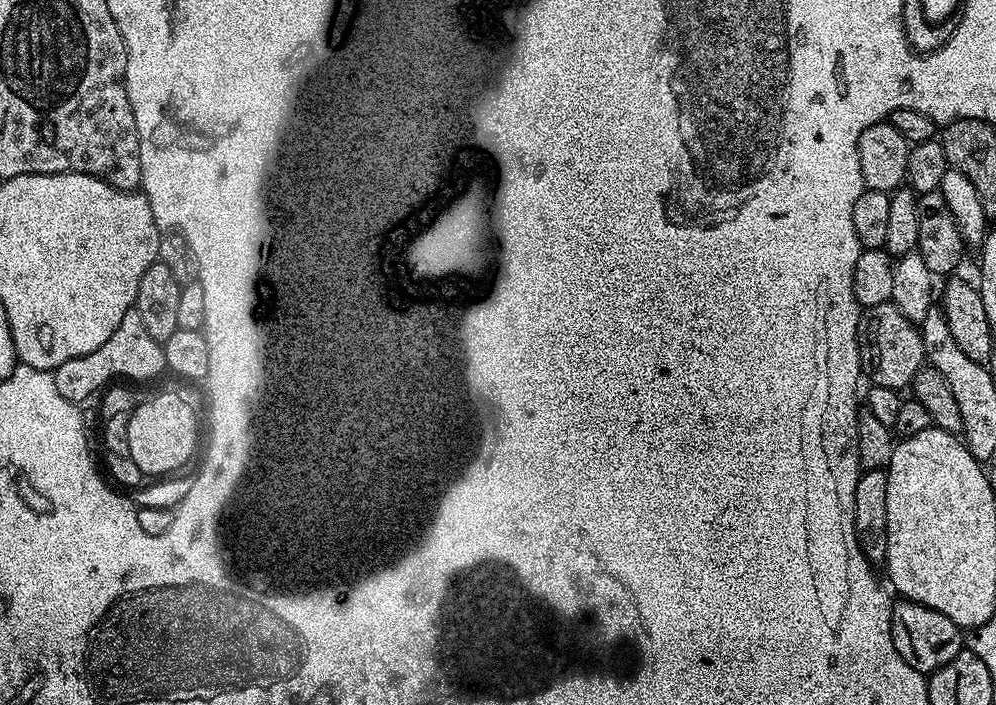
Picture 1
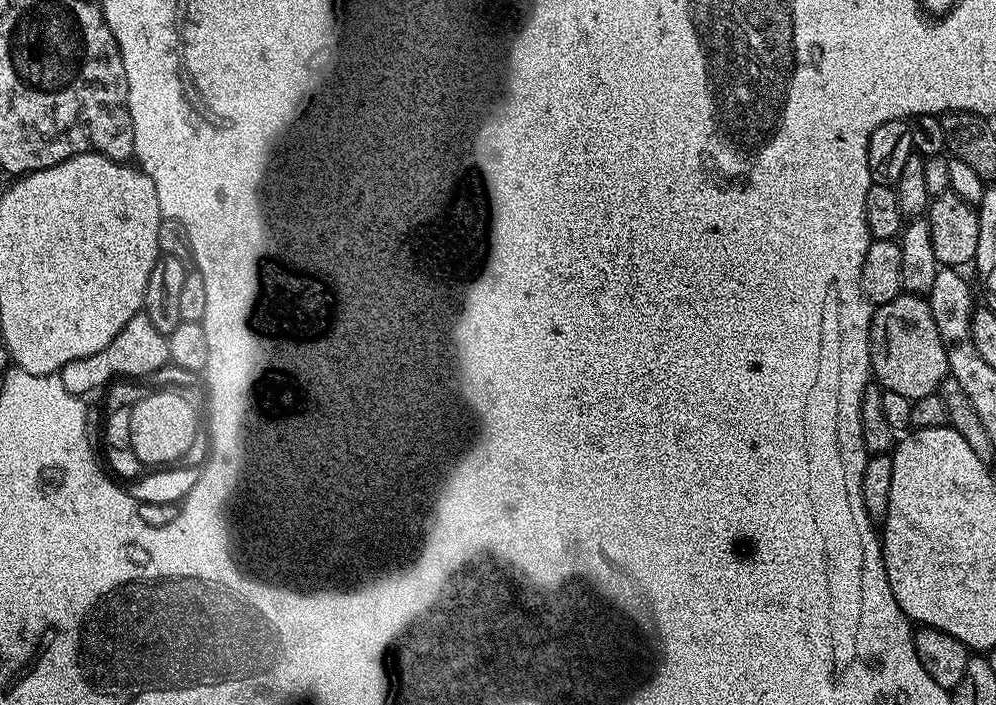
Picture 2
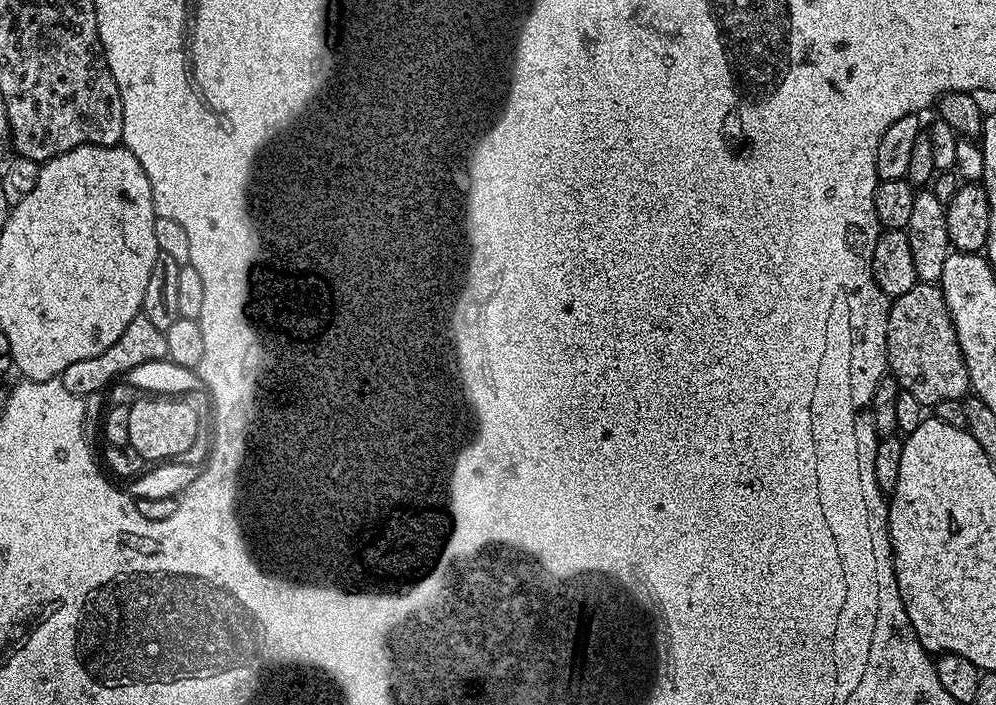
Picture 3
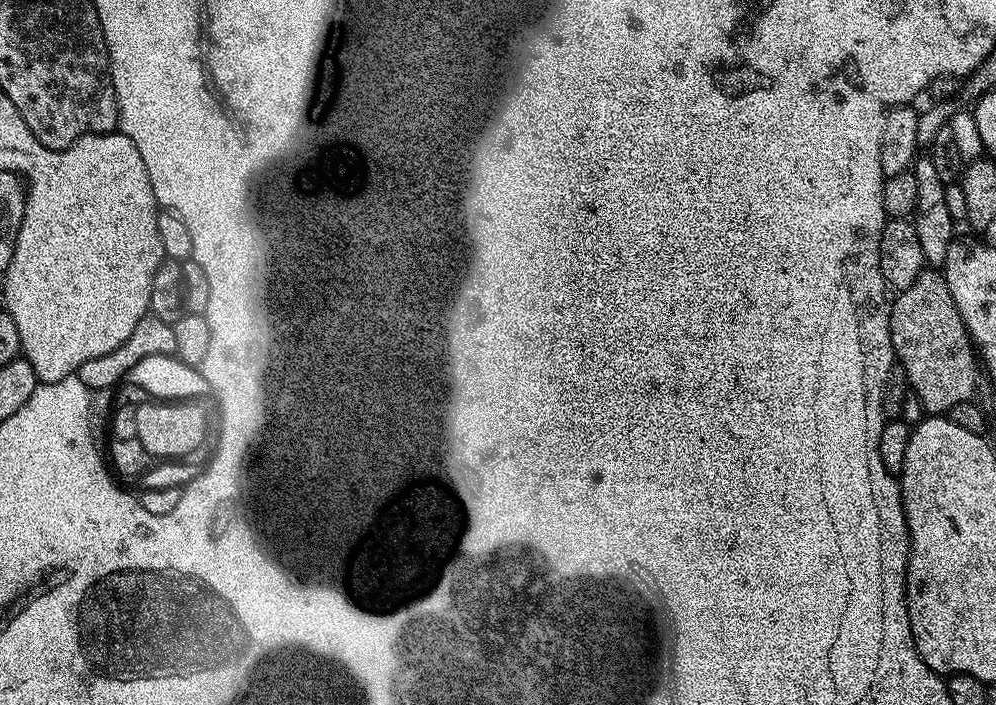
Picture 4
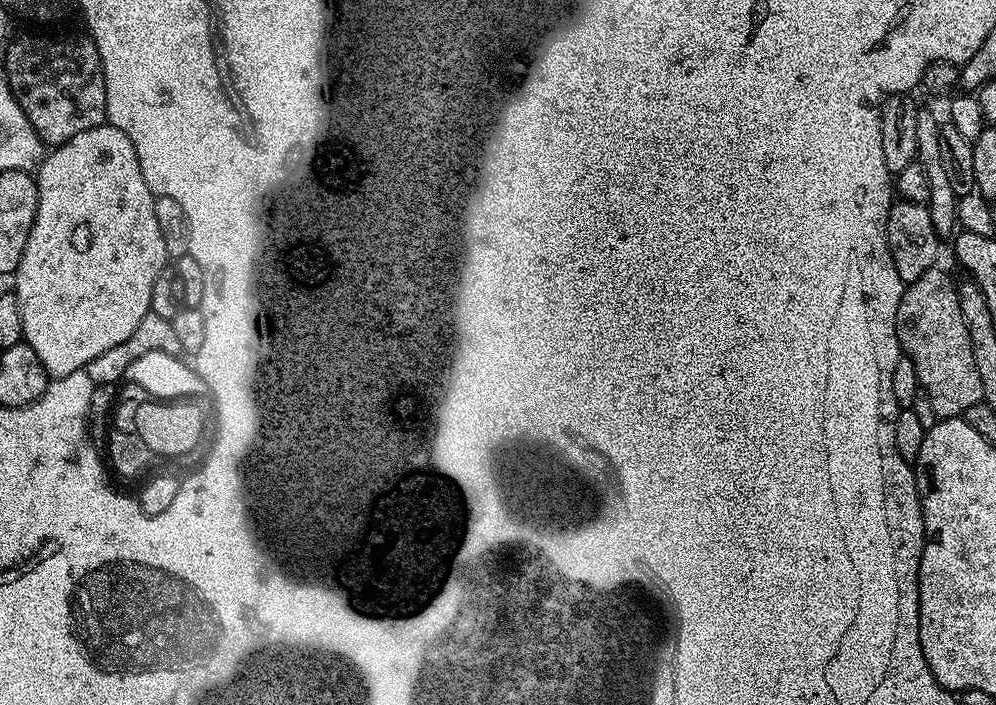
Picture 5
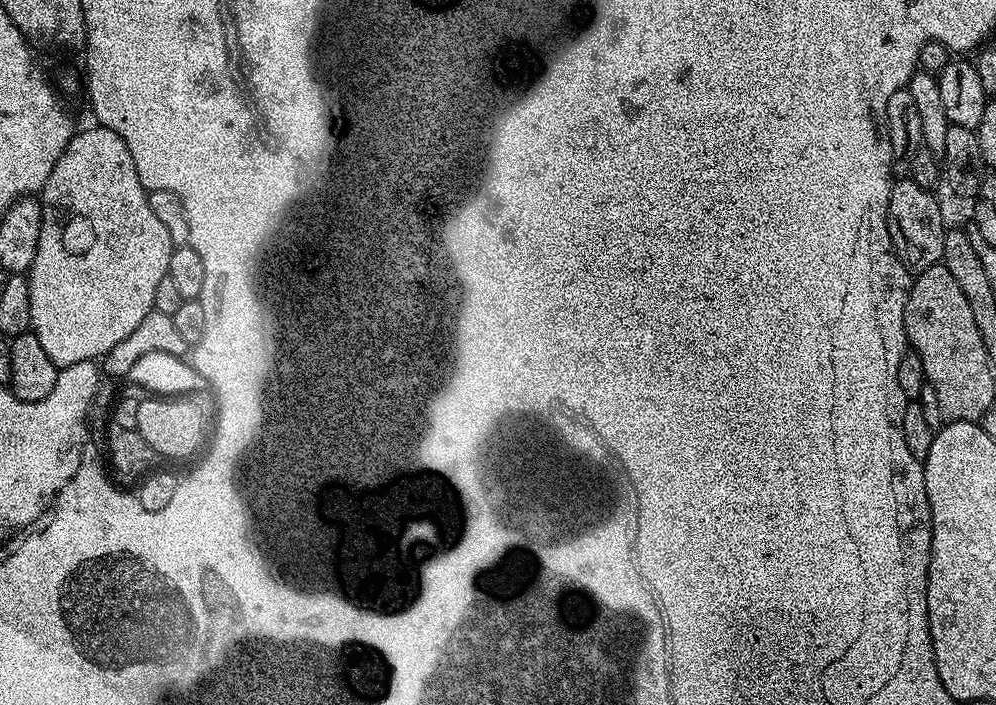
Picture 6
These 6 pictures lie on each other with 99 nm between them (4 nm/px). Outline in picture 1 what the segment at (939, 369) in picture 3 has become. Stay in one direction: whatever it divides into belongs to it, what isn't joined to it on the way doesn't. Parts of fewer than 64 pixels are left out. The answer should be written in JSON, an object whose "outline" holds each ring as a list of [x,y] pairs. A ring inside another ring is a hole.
{"outline":[[[891,302],[861,311],[856,341],[863,375],[867,379],[869,376],[880,388],[907,389],[920,369],[925,367],[919,327],[911,324]]]}

